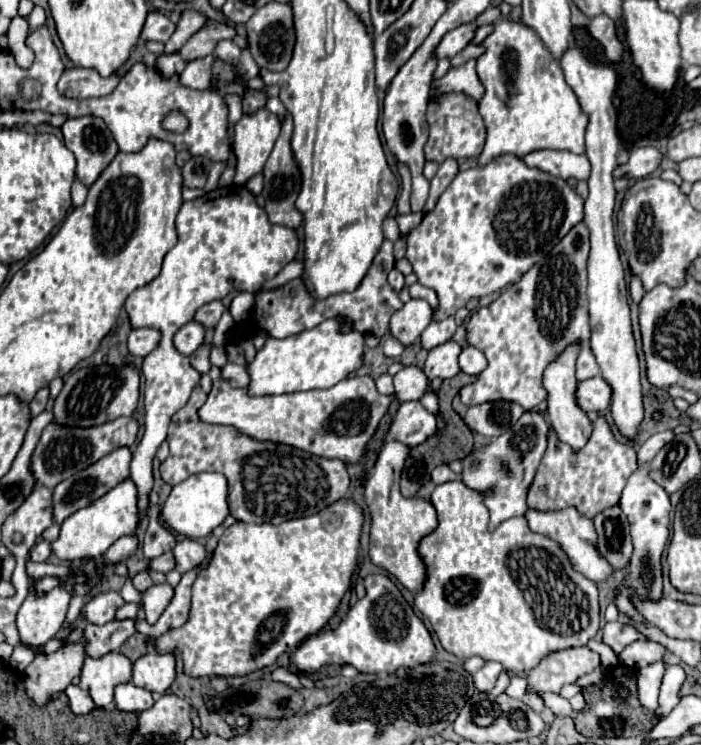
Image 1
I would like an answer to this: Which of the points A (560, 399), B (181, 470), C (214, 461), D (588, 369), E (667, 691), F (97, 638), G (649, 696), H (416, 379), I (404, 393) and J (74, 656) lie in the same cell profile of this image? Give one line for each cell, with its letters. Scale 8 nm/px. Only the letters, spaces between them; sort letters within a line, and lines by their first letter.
A
B C
D
E
F
G
H I
J

